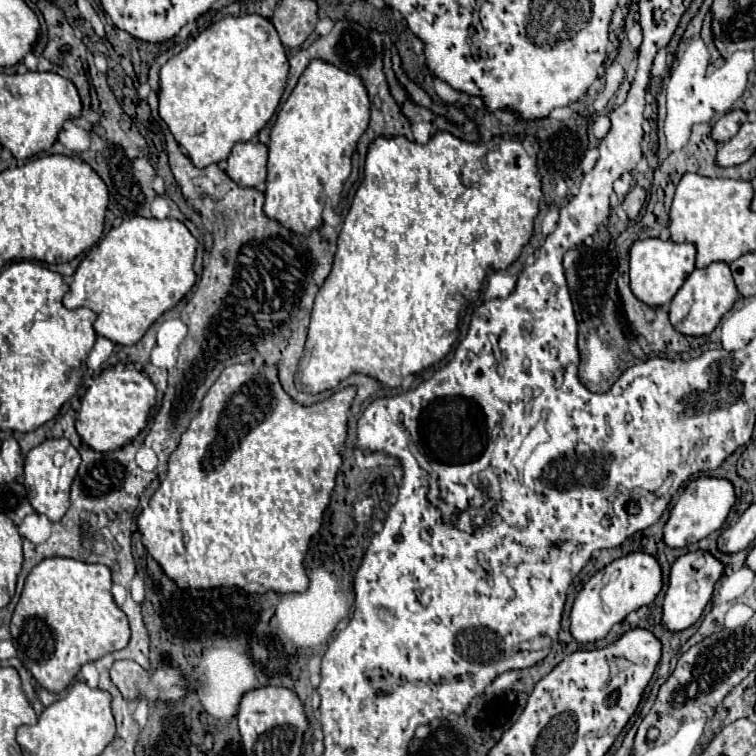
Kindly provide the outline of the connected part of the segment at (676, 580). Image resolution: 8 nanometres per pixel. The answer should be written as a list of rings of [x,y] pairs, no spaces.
[[[694,551],[694,553],[686,553],[686,555],[678,557],[676,563],[672,565],[670,579],[668,579],[670,583],[668,583],[668,591],[664,597],[662,619],[660,619],[662,627],[672,633],[678,633],[678,631],[684,631],[690,625],[694,625],[700,619],[706,603],[710,601],[714,583],[720,579],[722,573],[724,573],[722,563],[706,551]]]

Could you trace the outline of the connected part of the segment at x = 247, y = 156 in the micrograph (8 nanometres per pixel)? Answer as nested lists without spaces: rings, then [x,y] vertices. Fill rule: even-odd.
[[[260,141],[236,143],[228,157],[226,173],[240,187],[262,189],[266,183],[266,161],[268,161],[268,147],[264,143]]]

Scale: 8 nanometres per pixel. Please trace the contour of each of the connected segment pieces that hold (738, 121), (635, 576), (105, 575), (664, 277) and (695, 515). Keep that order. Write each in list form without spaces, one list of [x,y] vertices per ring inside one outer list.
[[[734,109],[734,111],[728,111],[720,121],[716,121],[716,125],[712,127],[712,139],[716,143],[726,143],[730,141],[742,123],[746,123],[746,111],[740,111],[740,109]]]
[[[630,553],[622,559],[600,569],[590,581],[582,587],[582,591],[574,599],[574,607],[570,611],[570,633],[572,637],[586,645],[596,643],[608,635],[614,623],[626,619],[628,613],[650,605],[662,589],[662,573],[656,559],[648,553]]]
[[[48,557],[30,571],[10,631],[20,661],[44,689],[54,693],[64,691],[84,663],[124,649],[130,641],[126,613],[112,597],[110,569],[70,557]]]
[[[658,237],[640,239],[630,249],[630,287],[634,295],[646,305],[666,305],[684,285],[686,277],[696,269],[694,261],[696,247],[692,243],[674,243],[670,239],[662,241]]]
[[[698,477],[688,483],[688,487],[682,491],[678,503],[670,511],[670,519],[664,525],[664,543],[670,549],[682,549],[686,545],[698,543],[712,531],[720,529],[722,523],[728,517],[728,511],[734,505],[734,489],[732,483],[726,479],[714,479],[714,477]]]

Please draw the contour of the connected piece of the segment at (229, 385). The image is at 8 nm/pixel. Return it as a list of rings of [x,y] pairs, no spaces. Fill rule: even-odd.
[[[250,361],[250,363],[230,365],[220,373],[216,383],[204,395],[198,415],[190,421],[188,429],[180,437],[176,451],[170,455],[166,479],[160,483],[158,491],[152,495],[148,509],[144,509],[142,515],[138,517],[142,543],[146,545],[148,553],[160,563],[160,567],[166,571],[166,575],[178,583],[178,587],[194,587],[194,589],[240,587],[248,593],[266,593],[270,589],[274,589],[276,593],[306,591],[308,579],[306,579],[306,571],[304,571],[302,561],[304,561],[304,555],[308,551],[310,539],[320,529],[322,513],[324,513],[324,509],[330,501],[330,493],[334,489],[336,471],[342,465],[340,451],[344,447],[348,411],[350,411],[350,403],[352,403],[354,395],[356,395],[356,385],[350,385],[346,389],[336,391],[334,395],[330,395],[324,401],[318,401],[314,405],[300,405],[282,389],[280,379],[278,379],[278,365],[264,363],[264,367],[260,369]]]

